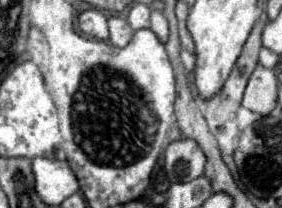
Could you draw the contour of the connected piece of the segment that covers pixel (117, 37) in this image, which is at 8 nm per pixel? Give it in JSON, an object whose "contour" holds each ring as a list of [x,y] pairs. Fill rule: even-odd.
{"contour":[[[110,16],[108,18],[108,26],[110,26],[110,42],[114,46],[126,46],[134,34],[134,30],[130,28],[130,24],[120,18],[120,16]]]}

